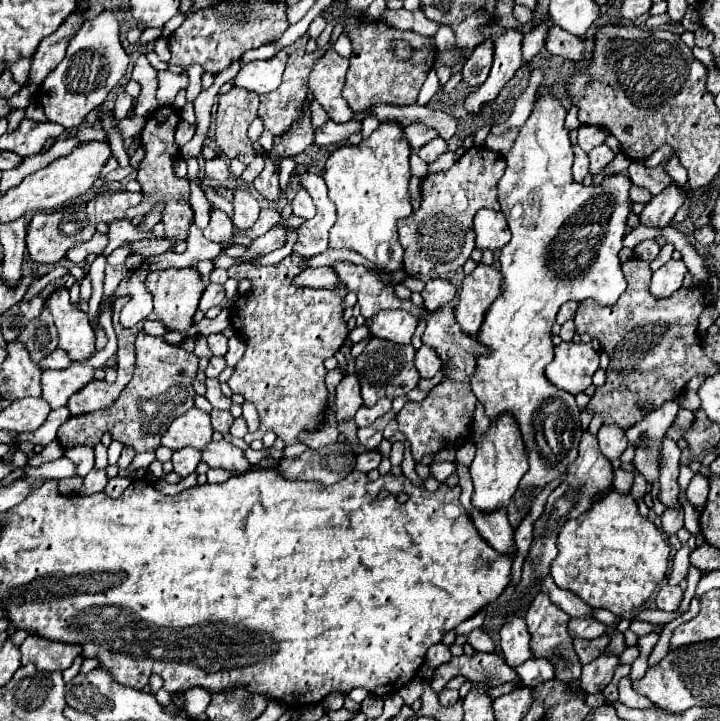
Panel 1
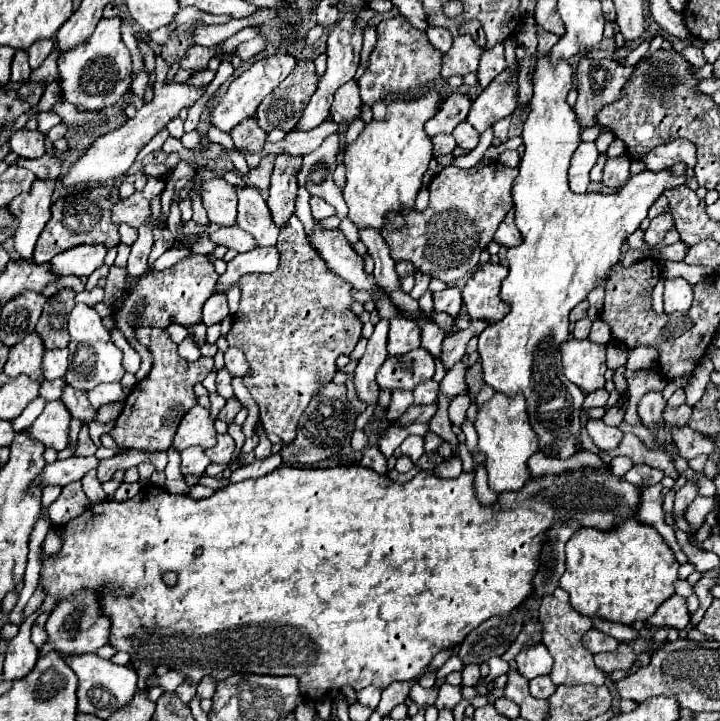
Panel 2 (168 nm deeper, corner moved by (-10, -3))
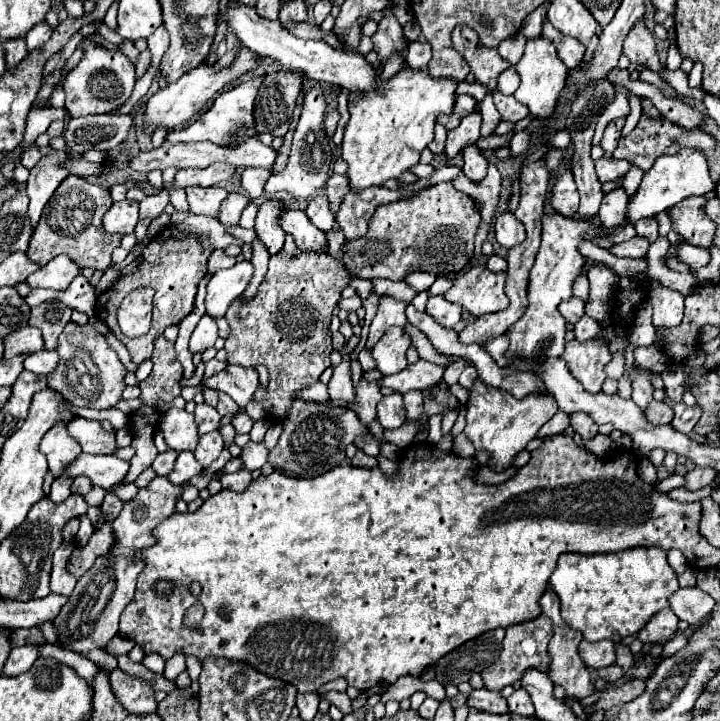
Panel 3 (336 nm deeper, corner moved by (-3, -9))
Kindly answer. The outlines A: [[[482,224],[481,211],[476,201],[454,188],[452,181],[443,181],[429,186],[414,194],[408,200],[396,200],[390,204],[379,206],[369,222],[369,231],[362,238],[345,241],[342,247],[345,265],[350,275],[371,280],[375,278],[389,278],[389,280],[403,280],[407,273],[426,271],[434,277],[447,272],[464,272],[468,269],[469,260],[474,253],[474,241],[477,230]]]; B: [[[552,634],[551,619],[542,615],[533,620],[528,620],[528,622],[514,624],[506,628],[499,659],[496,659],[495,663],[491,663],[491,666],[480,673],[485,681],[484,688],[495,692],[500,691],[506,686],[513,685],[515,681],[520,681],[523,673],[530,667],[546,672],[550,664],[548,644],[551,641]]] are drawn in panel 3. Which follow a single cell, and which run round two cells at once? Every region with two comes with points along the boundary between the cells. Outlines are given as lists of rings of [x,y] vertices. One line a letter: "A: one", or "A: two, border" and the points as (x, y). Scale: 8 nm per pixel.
A: one
B: one

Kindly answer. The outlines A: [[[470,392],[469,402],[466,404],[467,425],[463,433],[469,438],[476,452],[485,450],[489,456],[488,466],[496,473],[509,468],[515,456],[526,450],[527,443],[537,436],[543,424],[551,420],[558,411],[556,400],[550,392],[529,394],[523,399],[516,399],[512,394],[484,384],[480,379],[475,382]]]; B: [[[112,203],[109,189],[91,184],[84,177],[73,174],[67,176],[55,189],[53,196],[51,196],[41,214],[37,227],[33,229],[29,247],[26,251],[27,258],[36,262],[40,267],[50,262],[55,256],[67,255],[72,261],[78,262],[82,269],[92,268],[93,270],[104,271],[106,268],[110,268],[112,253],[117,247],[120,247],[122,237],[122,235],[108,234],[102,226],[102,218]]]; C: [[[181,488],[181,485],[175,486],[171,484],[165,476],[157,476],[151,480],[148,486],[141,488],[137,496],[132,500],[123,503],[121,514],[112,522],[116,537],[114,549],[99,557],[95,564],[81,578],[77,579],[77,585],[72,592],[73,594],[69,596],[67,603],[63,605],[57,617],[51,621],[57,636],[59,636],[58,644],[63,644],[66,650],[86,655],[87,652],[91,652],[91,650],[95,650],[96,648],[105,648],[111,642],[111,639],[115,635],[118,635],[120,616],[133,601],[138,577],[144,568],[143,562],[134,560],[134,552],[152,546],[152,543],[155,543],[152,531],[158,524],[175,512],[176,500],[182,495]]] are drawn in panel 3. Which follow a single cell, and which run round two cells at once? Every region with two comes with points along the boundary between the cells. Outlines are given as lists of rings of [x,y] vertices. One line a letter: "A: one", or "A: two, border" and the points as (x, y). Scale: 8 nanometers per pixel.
A: one
B: one
C: one

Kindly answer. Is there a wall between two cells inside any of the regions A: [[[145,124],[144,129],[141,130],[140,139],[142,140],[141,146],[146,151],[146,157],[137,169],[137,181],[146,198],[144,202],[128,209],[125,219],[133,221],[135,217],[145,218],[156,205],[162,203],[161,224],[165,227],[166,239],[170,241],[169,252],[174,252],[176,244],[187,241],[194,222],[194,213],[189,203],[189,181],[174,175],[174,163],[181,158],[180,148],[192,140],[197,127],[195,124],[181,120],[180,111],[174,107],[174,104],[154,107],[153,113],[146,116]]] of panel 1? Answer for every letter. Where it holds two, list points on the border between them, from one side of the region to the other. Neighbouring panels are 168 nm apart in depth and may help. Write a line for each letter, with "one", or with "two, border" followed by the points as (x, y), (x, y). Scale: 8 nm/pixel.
A: two, border (181, 120), (175, 127), (173, 136), (173, 140), (180, 147)

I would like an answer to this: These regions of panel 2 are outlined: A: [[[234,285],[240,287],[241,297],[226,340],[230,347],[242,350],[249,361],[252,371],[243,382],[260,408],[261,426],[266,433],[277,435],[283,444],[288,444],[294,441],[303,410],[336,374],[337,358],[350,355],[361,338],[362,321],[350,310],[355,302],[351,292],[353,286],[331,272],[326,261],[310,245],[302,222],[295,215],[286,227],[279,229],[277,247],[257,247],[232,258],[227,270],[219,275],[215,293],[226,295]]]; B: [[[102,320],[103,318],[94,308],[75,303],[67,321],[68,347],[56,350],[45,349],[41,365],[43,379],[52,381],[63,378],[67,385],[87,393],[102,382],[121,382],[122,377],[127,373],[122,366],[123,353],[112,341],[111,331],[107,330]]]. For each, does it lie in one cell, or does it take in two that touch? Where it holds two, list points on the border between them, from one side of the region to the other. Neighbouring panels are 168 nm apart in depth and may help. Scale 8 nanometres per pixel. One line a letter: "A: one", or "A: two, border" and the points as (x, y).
A: two, border (277, 247), (278, 265), (275, 270), (245, 274), (237, 284)
B: two, border (67, 348), (68, 367), (63, 378)

